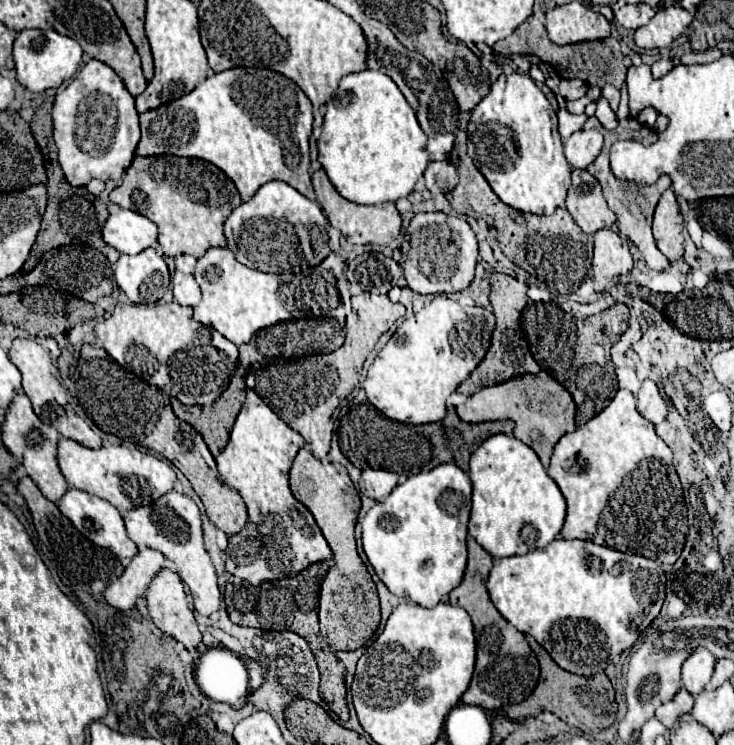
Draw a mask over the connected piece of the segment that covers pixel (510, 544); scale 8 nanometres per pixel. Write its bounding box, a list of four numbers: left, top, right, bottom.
[469,435,565,557]

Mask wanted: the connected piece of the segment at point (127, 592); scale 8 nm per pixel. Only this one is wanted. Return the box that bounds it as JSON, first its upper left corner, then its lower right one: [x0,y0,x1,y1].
[103,547,163,611]

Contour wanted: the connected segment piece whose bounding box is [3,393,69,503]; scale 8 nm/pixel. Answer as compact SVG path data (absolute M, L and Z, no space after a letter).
M19 393L9 411L7 411L7 417L5 417L5 423L3 423L3 443L5 447L15 455L15 459L27 469L29 477L39 485L41 493L57 503L69 489L69 483L65 481L59 465L57 465L57 441L59 441L59 433L57 429L53 429L51 425L45 425L31 409L31 401L27 399L25 393Z

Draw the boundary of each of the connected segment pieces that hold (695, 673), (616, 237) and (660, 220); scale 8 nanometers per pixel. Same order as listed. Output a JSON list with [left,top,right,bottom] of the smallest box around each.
[[683,649,715,697],[593,229,633,291],[653,189,684,261]]

